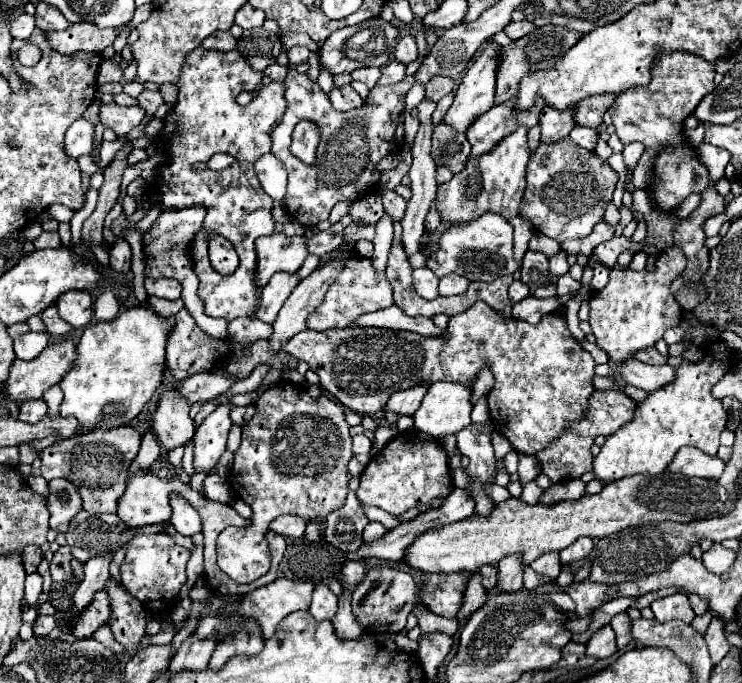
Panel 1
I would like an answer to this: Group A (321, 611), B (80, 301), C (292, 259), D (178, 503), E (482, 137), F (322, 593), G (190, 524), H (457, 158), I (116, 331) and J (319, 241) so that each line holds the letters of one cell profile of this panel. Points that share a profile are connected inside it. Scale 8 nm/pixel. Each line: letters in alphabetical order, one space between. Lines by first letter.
A F
B
C
D G
E
H
I
J

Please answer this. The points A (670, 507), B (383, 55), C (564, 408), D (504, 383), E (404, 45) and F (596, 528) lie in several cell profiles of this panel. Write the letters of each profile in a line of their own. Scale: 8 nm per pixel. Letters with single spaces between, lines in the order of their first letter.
A F
B
C D
E

